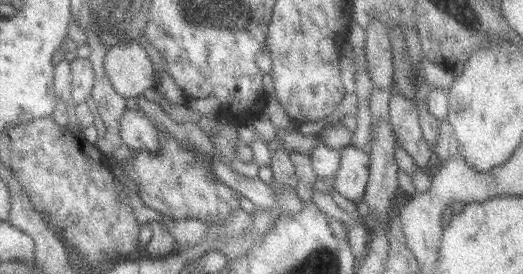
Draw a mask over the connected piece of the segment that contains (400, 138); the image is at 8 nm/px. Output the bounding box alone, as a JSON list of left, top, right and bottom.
[387,94,431,169]

